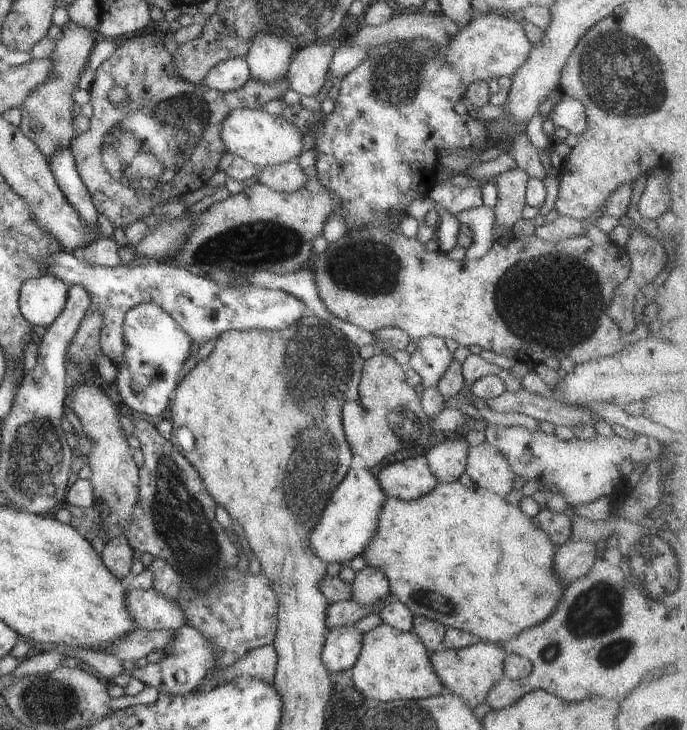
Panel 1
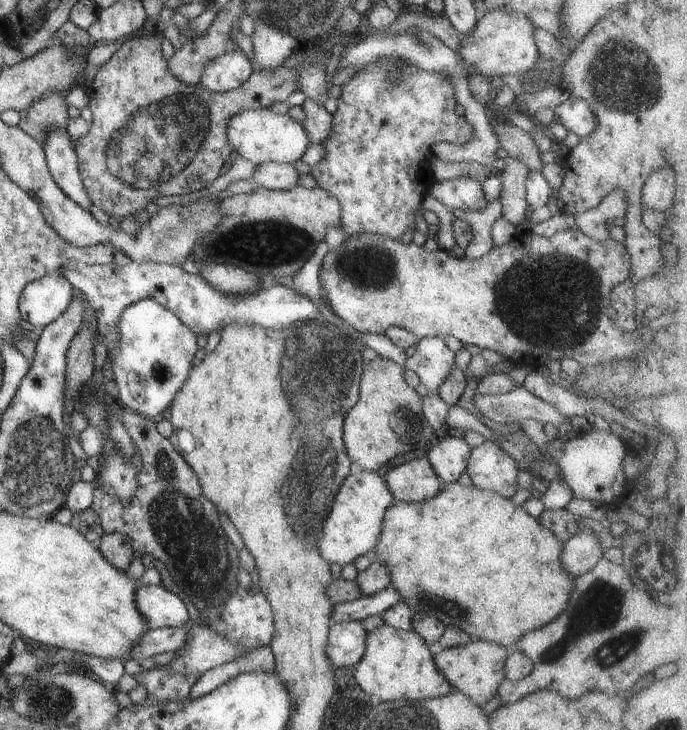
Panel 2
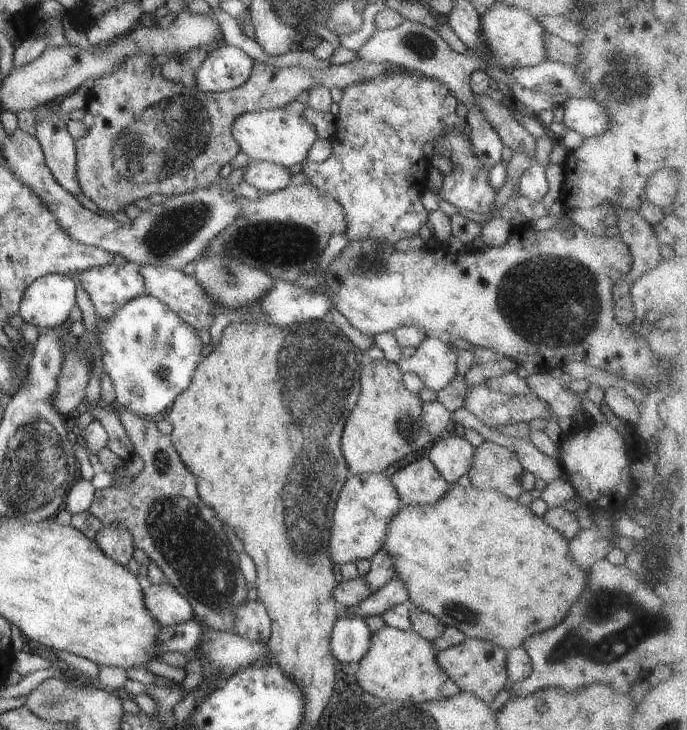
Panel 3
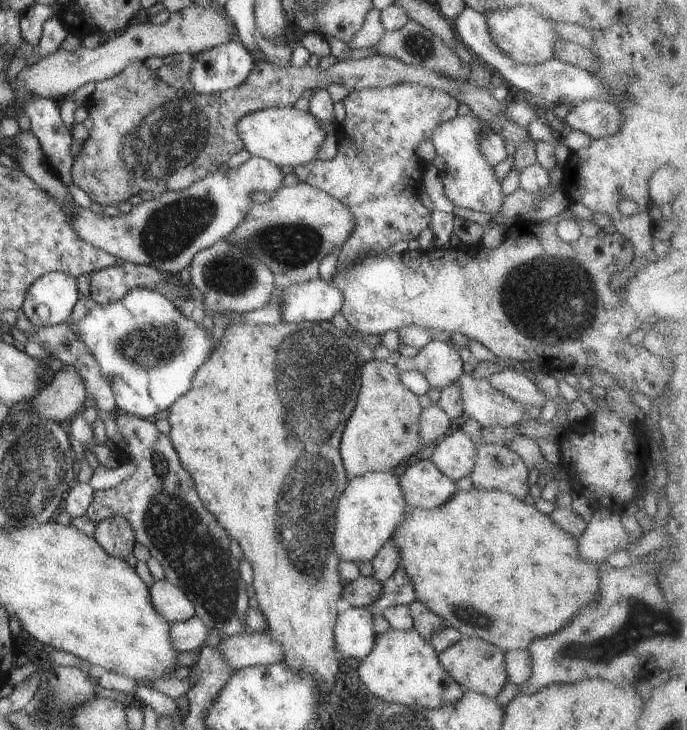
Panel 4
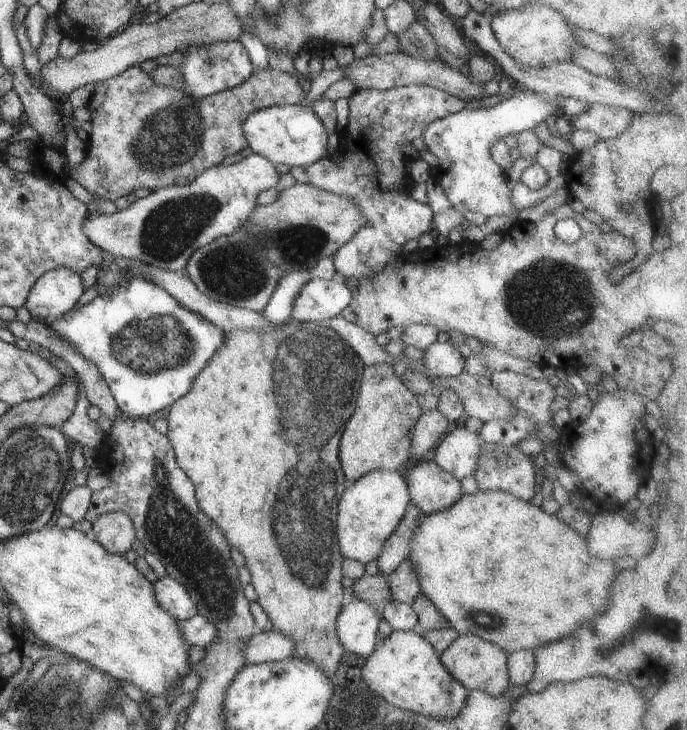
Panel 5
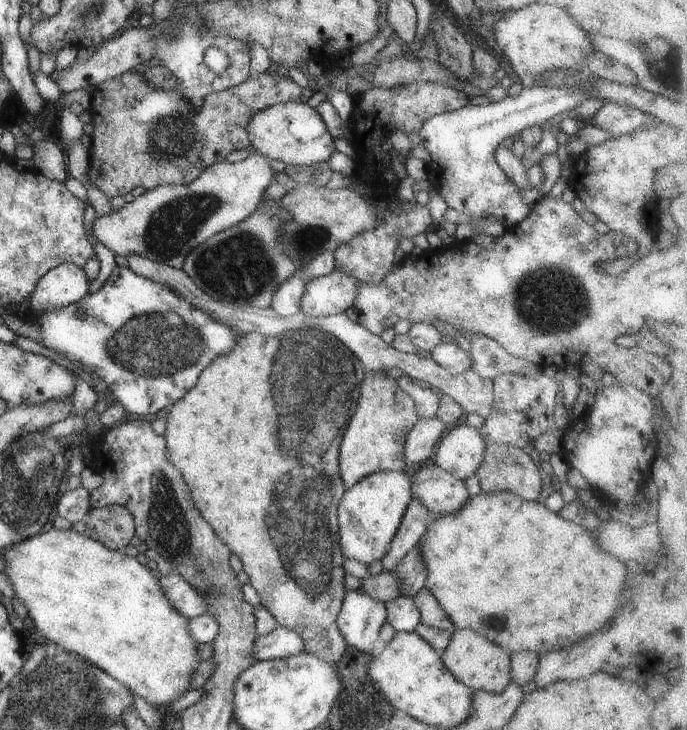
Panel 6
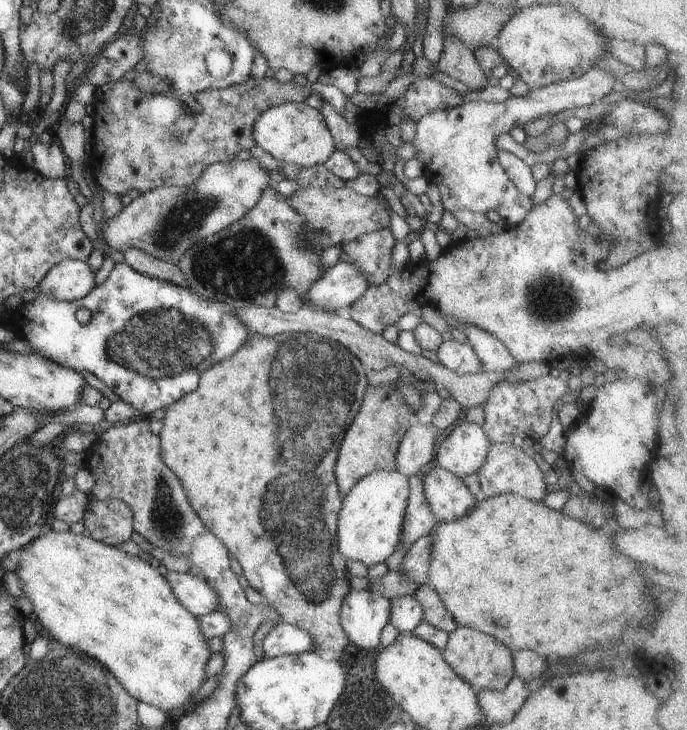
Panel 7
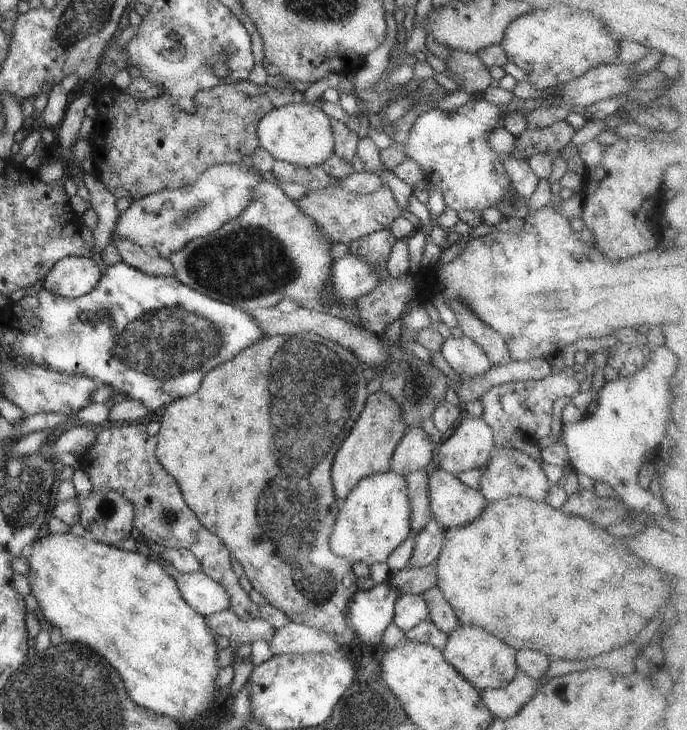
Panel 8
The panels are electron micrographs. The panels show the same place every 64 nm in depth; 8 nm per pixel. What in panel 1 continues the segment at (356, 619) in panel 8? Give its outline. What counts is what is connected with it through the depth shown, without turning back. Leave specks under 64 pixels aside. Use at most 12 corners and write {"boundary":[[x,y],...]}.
{"boundary":[[354,624],[327,630],[321,662],[329,675],[352,668],[362,633]]}

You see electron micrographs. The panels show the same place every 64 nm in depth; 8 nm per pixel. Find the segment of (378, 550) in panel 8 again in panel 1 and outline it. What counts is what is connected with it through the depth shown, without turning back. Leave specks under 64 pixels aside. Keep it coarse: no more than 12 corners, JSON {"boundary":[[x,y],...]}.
{"boundary":[[349,469],[309,544],[326,564],[360,555],[387,494]]}

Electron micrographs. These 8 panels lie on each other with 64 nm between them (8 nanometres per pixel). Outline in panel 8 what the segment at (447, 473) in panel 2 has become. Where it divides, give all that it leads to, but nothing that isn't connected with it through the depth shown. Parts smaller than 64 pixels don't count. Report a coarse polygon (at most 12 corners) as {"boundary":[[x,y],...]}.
{"boundary":[[465,416],[435,446],[439,468],[454,475],[483,468],[491,427]]}

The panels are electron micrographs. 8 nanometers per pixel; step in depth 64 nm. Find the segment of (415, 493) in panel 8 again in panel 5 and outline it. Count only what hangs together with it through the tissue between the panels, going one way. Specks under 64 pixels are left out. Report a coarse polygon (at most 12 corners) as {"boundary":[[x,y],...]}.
{"boundary":[[411,503],[375,559],[386,577],[407,558],[423,512]]}

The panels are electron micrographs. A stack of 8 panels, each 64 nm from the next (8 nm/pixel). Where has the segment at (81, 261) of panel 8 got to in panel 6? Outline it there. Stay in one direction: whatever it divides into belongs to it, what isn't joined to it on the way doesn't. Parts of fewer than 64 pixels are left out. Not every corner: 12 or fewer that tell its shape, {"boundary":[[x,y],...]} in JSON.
{"boundary":[[58,264],[30,292],[30,315],[87,294],[82,268]]}

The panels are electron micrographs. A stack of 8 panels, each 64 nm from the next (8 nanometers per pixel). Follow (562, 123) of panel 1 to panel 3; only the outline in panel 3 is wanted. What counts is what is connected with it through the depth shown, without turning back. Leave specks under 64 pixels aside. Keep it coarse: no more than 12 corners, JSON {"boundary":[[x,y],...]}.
{"boundary":[[593,98],[561,105],[566,130],[593,137],[607,130],[607,110]]}

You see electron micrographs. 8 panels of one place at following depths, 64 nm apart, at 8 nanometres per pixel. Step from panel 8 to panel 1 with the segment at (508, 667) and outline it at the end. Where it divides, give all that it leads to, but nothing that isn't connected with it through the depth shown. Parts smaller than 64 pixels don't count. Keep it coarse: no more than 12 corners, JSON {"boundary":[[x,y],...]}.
{"boundary":[[480,641],[435,651],[446,691],[469,708],[503,677],[507,654]]}

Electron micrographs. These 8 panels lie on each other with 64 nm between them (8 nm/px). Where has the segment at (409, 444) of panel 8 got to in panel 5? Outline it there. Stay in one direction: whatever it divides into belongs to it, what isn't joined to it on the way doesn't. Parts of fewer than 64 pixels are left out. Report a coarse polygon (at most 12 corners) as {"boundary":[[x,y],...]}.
{"boundary":[[441,411],[422,412],[410,432],[410,454],[421,460],[447,430]]}

